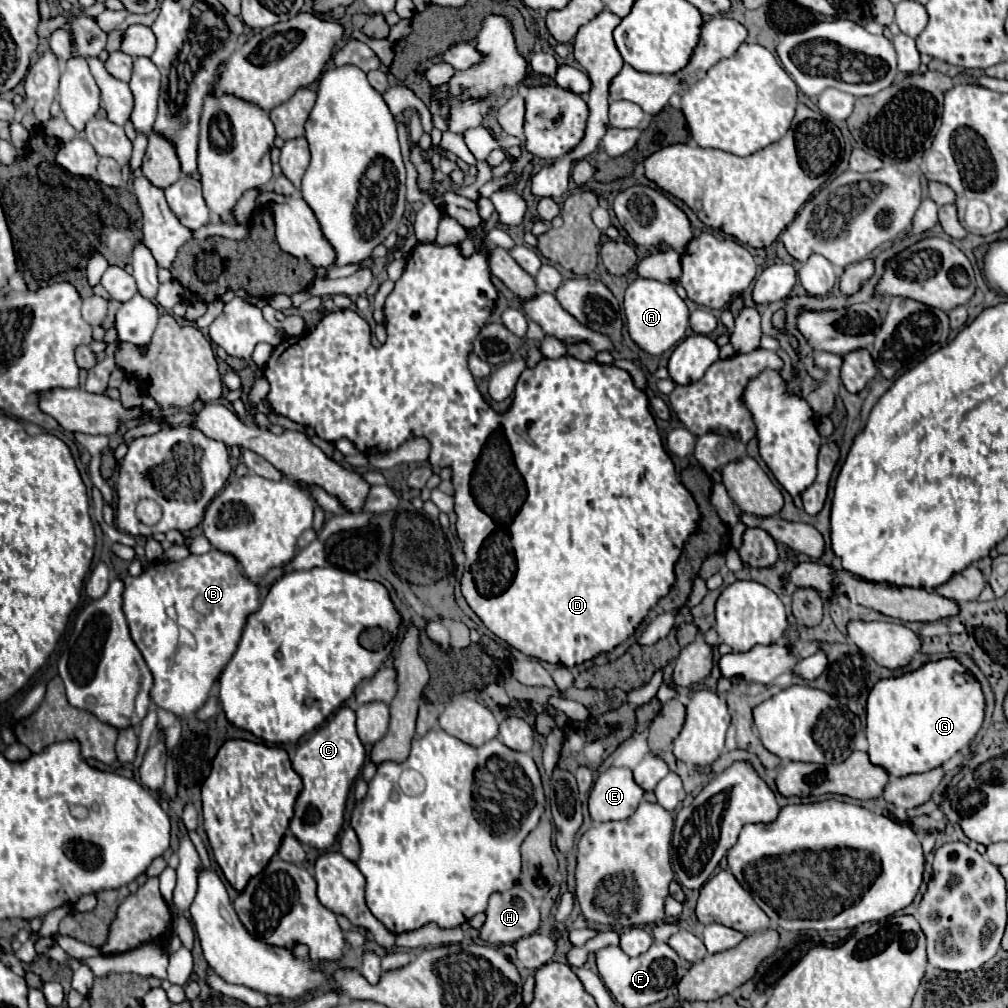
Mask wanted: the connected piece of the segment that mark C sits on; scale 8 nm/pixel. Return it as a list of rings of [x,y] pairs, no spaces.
[[[341,707],[323,727],[319,727],[303,745],[297,747],[293,769],[303,779],[303,791],[295,801],[295,815],[289,823],[293,835],[315,849],[325,851],[333,845],[341,825],[349,787],[365,761],[365,747],[357,737],[355,711]]]

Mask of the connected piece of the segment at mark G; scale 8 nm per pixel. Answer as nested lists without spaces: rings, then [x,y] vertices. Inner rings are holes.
[[[941,659],[929,663],[915,673],[907,673],[895,679],[881,679],[875,683],[867,697],[867,741],[869,761],[883,767],[893,777],[905,777],[913,773],[927,773],[941,767],[947,759],[957,755],[963,747],[967,749],[971,739],[977,735],[985,715],[985,699],[975,677],[959,665],[957,659]]]

